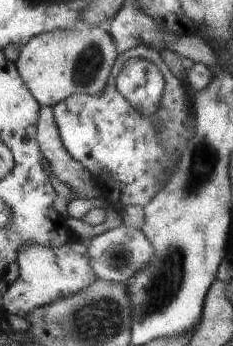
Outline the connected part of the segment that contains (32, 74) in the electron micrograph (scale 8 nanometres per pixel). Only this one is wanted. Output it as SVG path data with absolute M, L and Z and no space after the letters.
M81 25L72 30L55 30L32 38L22 47L16 64L39 103L54 107L74 94L102 93L109 85L119 54L108 32L99 26Z

